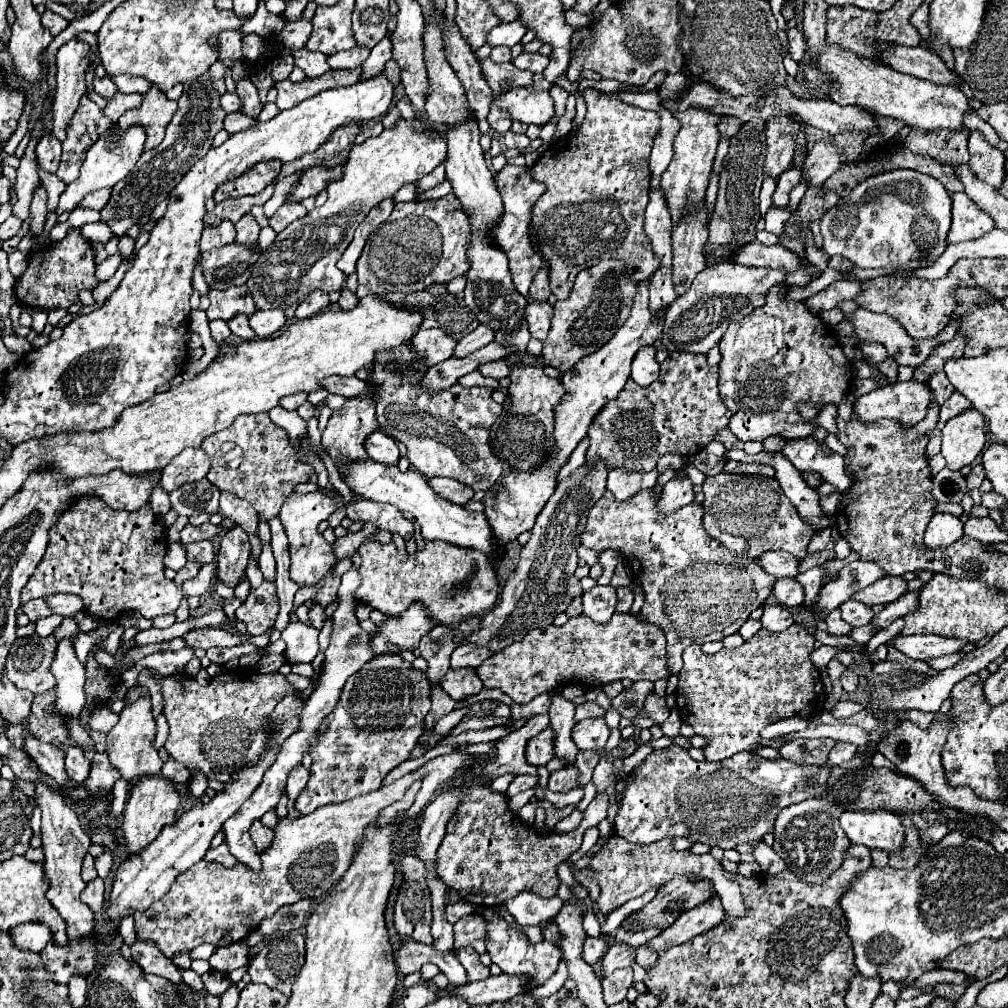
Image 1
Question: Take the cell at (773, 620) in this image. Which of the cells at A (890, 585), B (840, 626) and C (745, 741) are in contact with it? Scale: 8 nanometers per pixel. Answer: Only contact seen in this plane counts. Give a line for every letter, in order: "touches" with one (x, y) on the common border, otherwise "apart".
A: apart
B: apart
C: touches (777, 631)

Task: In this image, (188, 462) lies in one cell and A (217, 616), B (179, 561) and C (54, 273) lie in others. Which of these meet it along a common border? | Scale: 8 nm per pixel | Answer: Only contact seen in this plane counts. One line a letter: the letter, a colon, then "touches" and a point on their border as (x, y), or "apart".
A: apart
B: apart
C: apart

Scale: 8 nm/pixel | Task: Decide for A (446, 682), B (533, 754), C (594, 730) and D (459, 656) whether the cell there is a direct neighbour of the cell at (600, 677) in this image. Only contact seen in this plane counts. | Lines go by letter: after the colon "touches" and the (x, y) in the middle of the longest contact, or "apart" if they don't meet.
A: touches (479, 677)
B: apart
C: apart
D: touches (484, 660)

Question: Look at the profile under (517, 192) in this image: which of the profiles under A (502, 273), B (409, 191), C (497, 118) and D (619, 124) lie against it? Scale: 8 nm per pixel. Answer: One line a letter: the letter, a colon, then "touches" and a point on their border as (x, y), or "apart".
A: touches (508, 268)
B: apart
C: apart
D: touches (537, 199)

